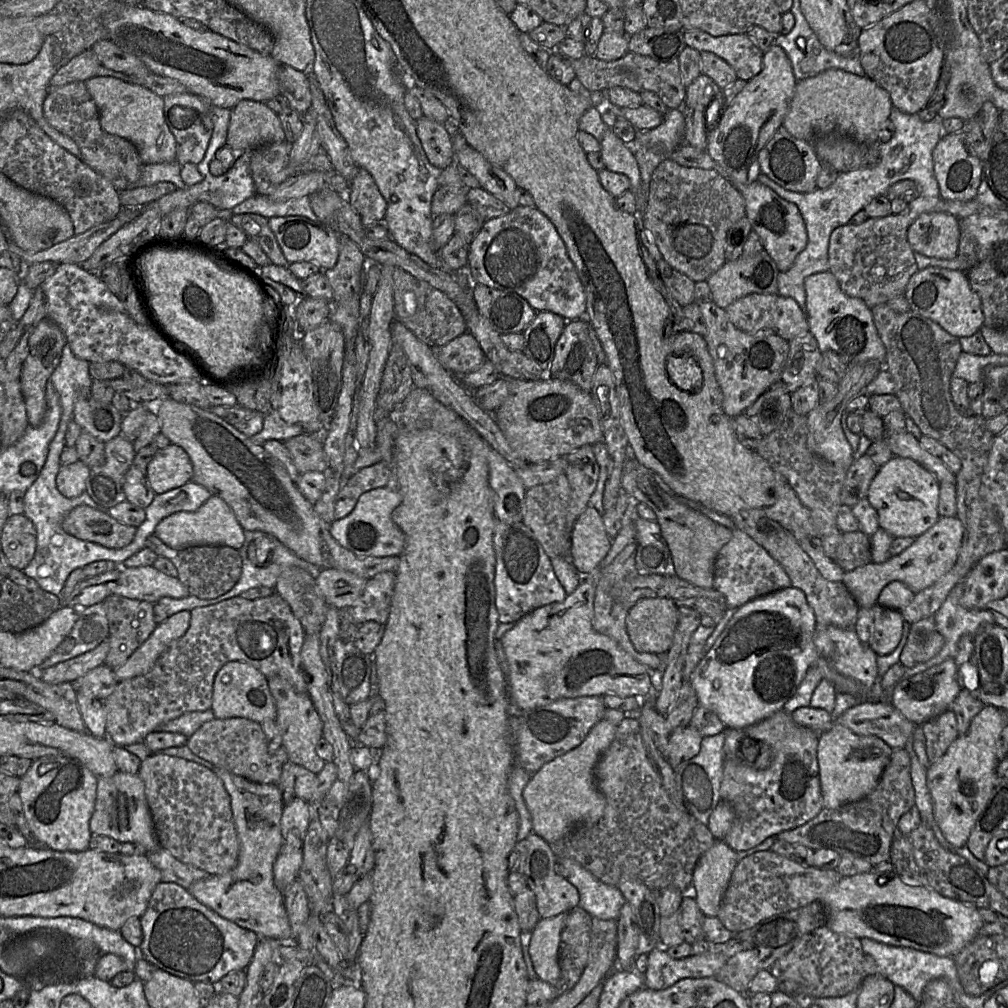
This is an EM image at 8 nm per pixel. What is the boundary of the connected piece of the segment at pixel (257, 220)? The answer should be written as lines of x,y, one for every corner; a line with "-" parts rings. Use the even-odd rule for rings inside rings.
232,213
229,222
242,229
249,239
258,244
271,260
271,264
288,268
289,262
269,226
268,218
255,213

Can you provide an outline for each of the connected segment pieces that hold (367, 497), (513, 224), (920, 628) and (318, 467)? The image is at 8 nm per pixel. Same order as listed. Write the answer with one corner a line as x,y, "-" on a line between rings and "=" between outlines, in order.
395,485
367,491
360,496
349,515
336,519
329,525
330,533
343,548
358,557
400,556
404,551
406,538
391,515
401,502
402,494
=
519,205
516,208
512,209
508,214
487,220
484,222
481,230
471,242
469,246
469,255
468,255
468,267
471,274
471,281
473,284
481,284
491,288
499,289
506,292
512,292
523,299
525,299
530,306
537,312
548,311
555,313
565,319
566,321
572,321
579,318
585,318
586,314
586,295
580,278
576,272
574,264
568,257
568,253
565,247
565,244
558,234
555,226
552,222
538,209
536,206
522,206
=
932,617
909,625
906,644
900,654
900,663
910,668
934,657
942,648
943,636
936,630
=
321,434
294,436
283,442
300,474
309,471
324,472
328,466

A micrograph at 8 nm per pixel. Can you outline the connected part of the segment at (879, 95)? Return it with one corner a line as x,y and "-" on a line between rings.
830,68
797,81
783,127
804,141
813,142
819,137
838,133
871,145
879,142
879,133
890,119
892,107
889,93
869,77

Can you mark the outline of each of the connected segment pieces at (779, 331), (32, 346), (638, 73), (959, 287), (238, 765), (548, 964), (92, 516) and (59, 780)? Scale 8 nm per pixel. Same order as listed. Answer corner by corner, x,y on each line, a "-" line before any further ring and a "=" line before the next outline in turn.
753,293
737,299
724,309
736,328
746,333
774,333
787,341
792,341
809,331
806,313
791,297
779,294
=
47,317
39,322
29,337
27,356
21,371
21,392
26,404
28,423
32,427
38,427
43,422
47,409
46,384
60,363
66,344
67,341
61,329
=
628,52
614,61
603,61
594,56
584,55
579,59
568,59
575,71
576,78
590,92
605,92
612,87
625,87
635,92
651,91
671,109
681,109
686,97
678,59
660,62
649,56
=
939,267
918,270
909,279
903,294
909,310
938,323
955,337
968,337
984,325
980,297
972,290
966,272
=
246,718
216,719
204,723
186,743
200,758
233,774
260,784
277,785
283,764
270,754
262,726
=
568,912
540,919
531,931
529,955
537,977
552,986
560,978
559,947
=
87,505
72,509
63,519
62,528
79,539
112,549
129,545
137,531
136,527
115,520
108,512
=
45,756
32,762
29,770
20,778
18,793
23,811
36,842
59,852
82,852
89,849
92,833
89,822
94,812
97,777
79,760
66,756

